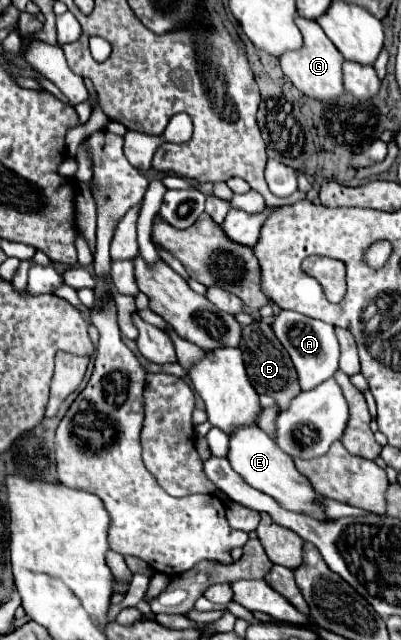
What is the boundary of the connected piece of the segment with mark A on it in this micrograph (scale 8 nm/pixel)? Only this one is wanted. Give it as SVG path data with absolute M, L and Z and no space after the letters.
M281 311L273 323L273 331L297 369L301 391L315 389L325 379L333 377L333 373L339 369L339 343L337 343L333 325L321 323L317 319L309 319L305 315L293 313L293 311Z

